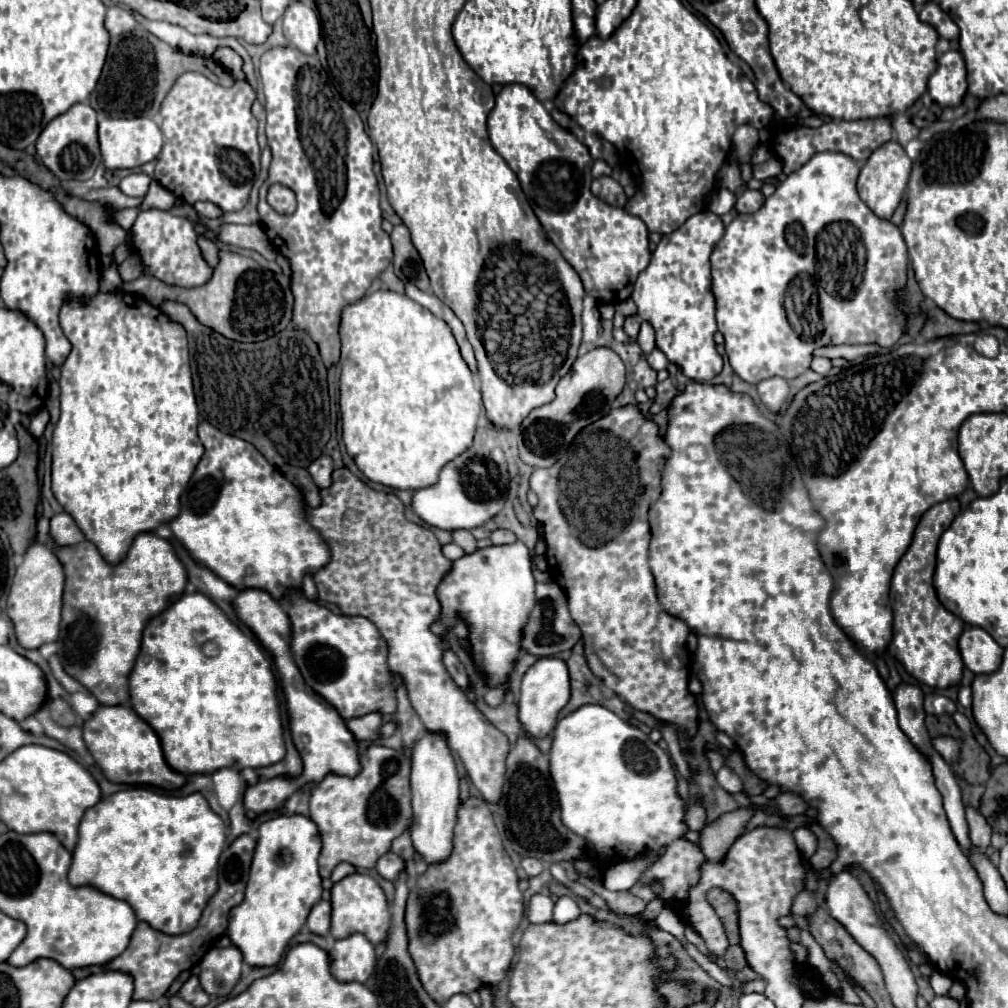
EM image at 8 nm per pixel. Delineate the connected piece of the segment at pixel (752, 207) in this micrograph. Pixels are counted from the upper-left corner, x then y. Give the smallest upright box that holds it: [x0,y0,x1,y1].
[736,189,764,213]

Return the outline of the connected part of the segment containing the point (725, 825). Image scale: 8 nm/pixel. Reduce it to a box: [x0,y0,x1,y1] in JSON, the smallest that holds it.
[698,809,752,863]

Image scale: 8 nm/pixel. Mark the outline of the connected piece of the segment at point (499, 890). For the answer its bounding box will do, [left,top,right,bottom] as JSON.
[406,797,524,1005]

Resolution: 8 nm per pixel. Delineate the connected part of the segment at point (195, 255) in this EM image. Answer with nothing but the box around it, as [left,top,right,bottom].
[132,209,212,287]

